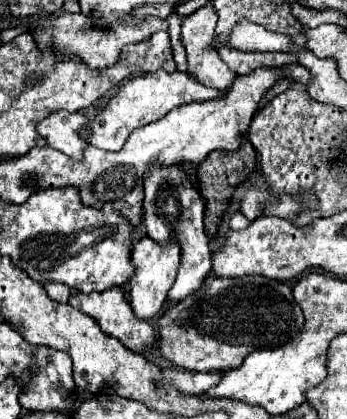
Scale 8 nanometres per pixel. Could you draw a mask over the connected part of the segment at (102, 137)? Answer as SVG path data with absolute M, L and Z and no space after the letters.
M163 69L155 71L155 73L147 73L147 75L139 75L135 79L125 81L119 91L109 99L107 107L93 119L89 121L79 135L95 145L97 149L105 149L105 151L119 151L123 147L123 143L127 141L129 133L135 131L137 127L143 127L151 121L157 121L159 117L165 117L171 109L181 107L185 103L193 103L193 101L211 101L217 97L223 97L223 91L215 91L211 87L205 87L197 81L193 81L191 77L187 77L185 73L173 71L167 73Z

